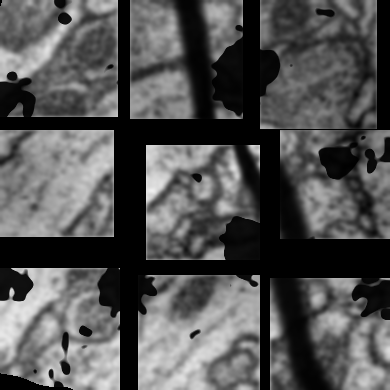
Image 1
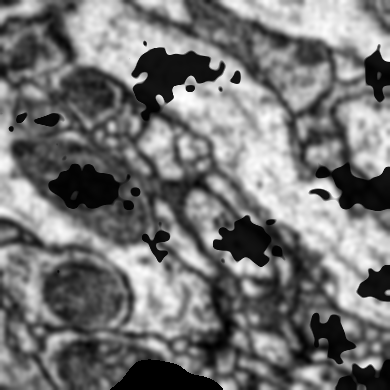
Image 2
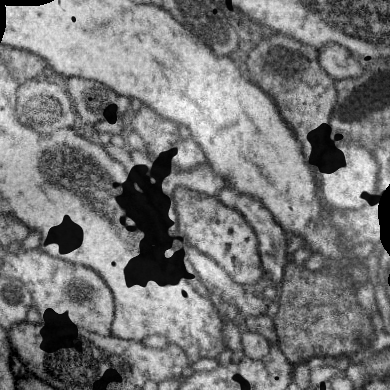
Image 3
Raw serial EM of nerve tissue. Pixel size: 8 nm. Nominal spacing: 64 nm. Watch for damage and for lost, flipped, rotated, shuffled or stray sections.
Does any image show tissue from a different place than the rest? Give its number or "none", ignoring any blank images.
none

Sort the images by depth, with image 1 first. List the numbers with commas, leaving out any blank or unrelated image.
1, 3, 2

